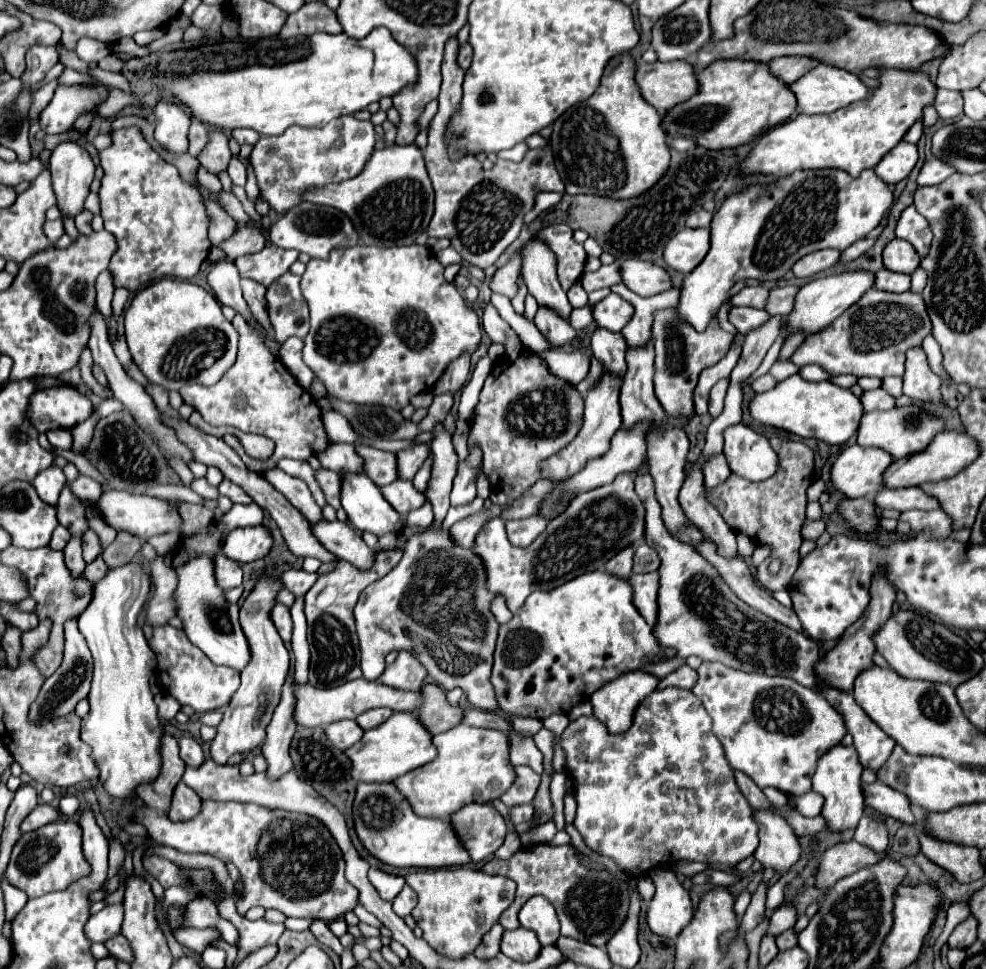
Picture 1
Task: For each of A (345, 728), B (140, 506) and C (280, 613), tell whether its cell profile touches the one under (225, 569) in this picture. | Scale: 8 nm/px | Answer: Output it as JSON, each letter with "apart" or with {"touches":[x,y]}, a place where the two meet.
{"A":"apart","B":"apart","C":"apart"}

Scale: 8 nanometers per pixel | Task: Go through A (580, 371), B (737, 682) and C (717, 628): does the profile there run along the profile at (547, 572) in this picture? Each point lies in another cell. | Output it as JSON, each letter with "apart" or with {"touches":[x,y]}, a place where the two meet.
{"A":"apart","B":"apart","C":{"touches":[642,503]}}

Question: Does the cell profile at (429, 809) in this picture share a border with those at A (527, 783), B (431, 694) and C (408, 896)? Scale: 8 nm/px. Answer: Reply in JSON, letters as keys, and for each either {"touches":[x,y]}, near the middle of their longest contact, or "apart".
{"A":{"touches":[512,782]},"B":{"touches":[447,729]},"C":"apart"}

